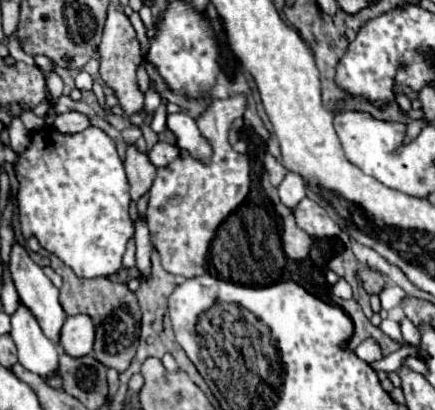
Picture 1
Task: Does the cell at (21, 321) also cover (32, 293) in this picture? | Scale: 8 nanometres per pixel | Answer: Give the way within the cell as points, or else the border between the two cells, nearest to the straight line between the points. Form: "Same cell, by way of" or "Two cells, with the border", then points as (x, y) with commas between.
Two cells, with the border (20, 305), (29, 309), (31, 315), (39, 322), (39, 327), (48, 337), (48, 340), (58, 344)

